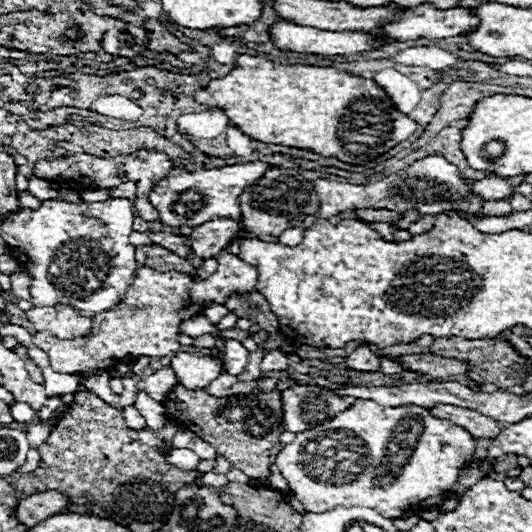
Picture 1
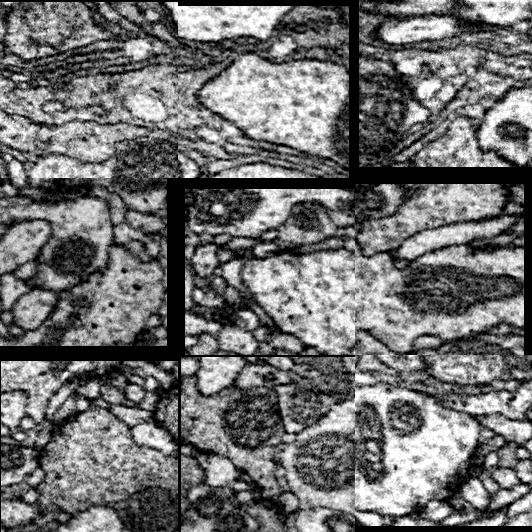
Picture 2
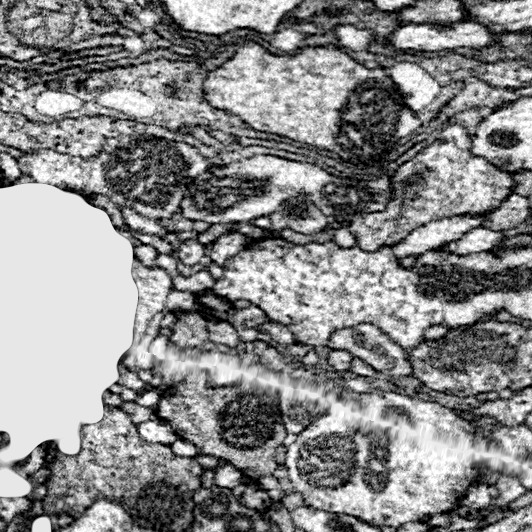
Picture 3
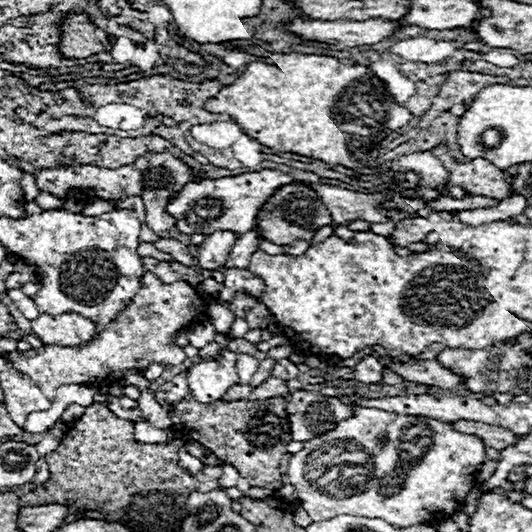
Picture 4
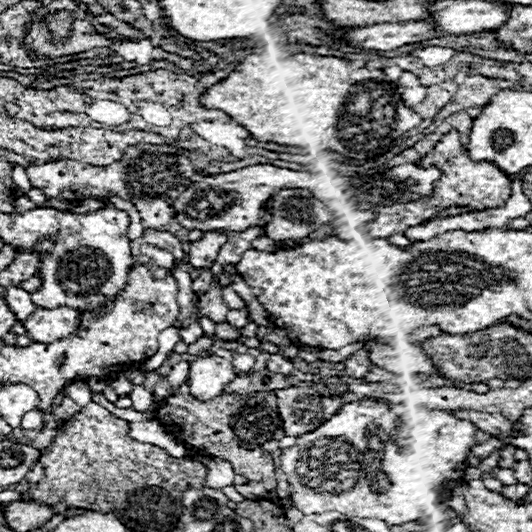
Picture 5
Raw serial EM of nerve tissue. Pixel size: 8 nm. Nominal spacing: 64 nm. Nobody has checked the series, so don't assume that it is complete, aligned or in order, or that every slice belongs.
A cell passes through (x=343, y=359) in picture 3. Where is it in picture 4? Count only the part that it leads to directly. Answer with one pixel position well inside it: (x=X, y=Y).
(x=370, y=371)

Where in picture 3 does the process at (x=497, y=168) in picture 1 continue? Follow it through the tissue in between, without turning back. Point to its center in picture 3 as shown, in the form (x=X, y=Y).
(x=530, y=133)

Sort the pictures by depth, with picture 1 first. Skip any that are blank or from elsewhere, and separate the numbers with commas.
1, 4, 5, 2, 3

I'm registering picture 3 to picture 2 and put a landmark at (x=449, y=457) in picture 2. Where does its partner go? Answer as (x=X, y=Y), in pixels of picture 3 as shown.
(x=455, y=462)

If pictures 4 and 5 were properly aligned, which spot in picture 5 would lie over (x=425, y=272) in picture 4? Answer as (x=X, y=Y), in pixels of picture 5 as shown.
(x=414, y=257)

